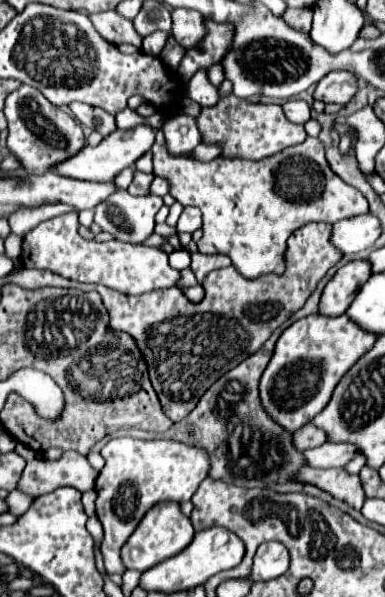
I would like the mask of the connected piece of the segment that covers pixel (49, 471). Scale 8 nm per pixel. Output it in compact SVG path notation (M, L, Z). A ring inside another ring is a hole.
M21 443L17 445L17 451L27 459L27 465L17 483L17 489L25 495L39 497L65 485L75 487L81 493L95 487L97 471L91 469L89 461L75 451L65 451L57 461L33 457L33 451Z

